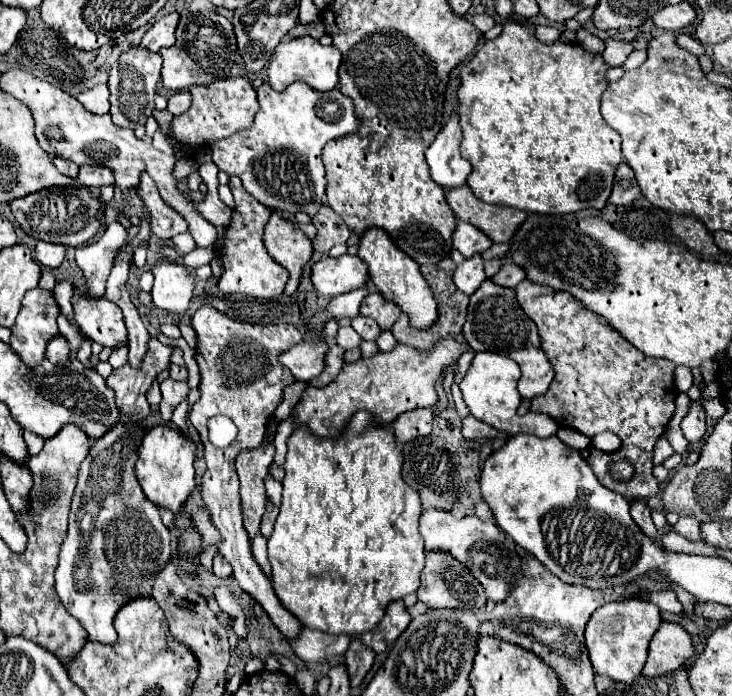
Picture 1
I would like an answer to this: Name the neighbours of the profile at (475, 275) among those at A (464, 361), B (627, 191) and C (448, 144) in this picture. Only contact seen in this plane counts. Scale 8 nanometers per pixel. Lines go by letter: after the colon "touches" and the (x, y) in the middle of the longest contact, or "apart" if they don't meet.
A: apart
B: apart
C: apart

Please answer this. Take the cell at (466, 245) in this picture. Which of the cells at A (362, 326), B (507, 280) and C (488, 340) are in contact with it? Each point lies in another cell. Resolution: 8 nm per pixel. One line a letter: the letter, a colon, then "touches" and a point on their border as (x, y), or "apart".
A: apart
B: apart
C: apart

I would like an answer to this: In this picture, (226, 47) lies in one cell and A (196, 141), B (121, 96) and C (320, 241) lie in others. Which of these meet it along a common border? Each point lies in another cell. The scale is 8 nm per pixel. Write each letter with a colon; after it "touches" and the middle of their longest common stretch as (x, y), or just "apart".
A: touches (208, 83)
B: touches (161, 64)
C: apart

